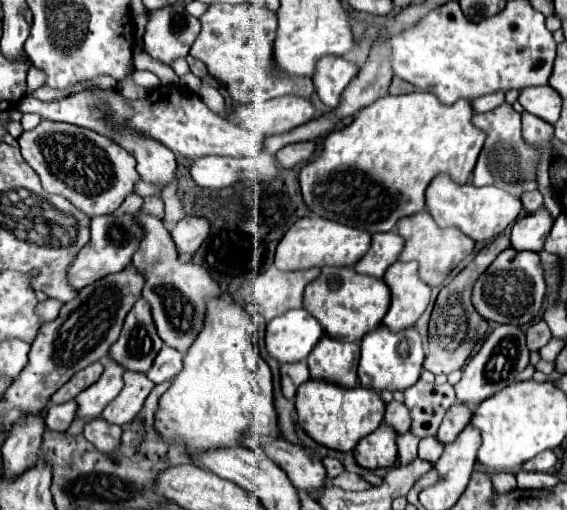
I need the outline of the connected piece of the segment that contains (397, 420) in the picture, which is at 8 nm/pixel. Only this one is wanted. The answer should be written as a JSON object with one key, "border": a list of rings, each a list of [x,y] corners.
{"border":[[[392,400],[390,404],[386,404],[386,414],[384,414],[386,424],[394,426],[394,430],[398,434],[404,434],[410,430],[412,426],[412,418],[410,418],[410,410],[406,408],[406,404]]]}

